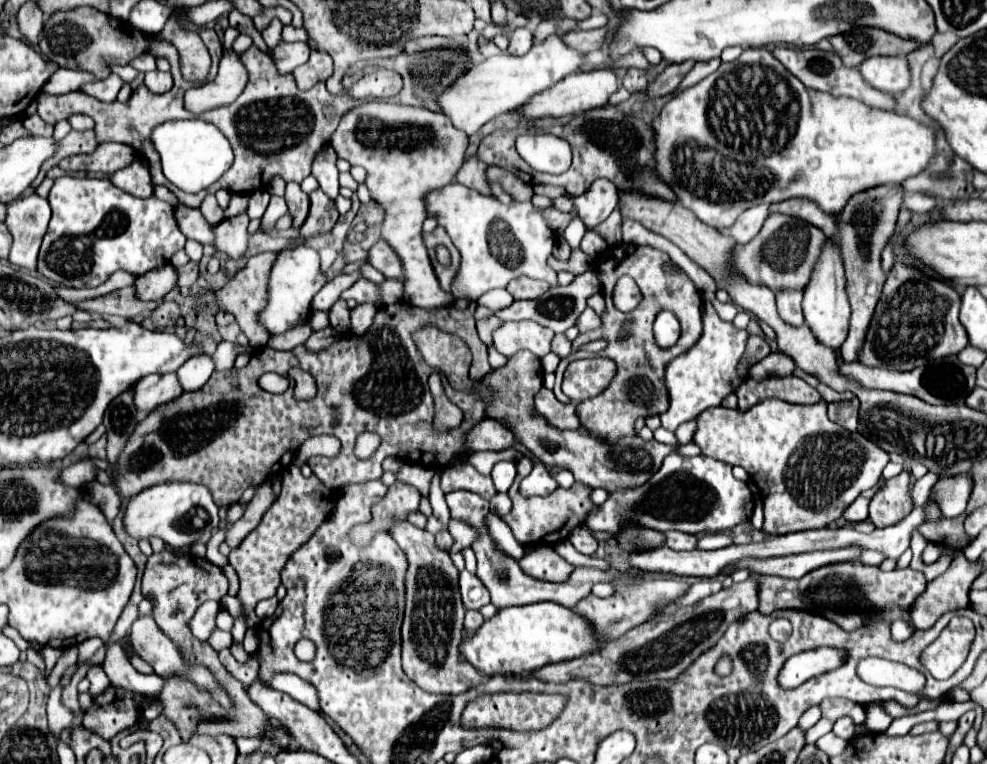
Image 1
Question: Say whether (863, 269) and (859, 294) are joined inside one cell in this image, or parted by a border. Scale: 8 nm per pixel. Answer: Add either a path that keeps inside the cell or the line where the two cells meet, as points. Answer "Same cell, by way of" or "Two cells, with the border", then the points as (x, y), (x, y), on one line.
Same cell, by way of (861, 282)

